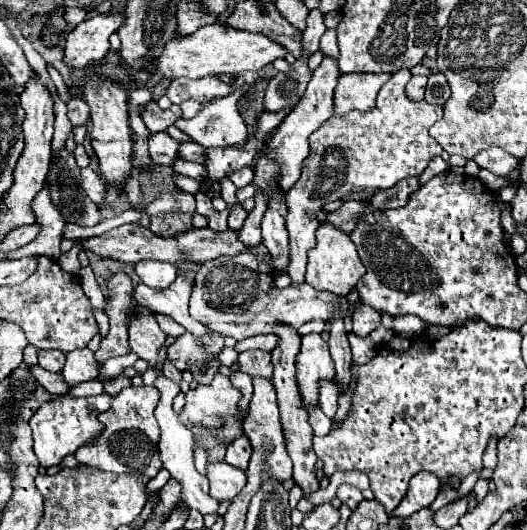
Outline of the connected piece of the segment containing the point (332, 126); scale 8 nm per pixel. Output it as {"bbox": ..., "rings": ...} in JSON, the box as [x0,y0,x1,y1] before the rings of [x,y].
{"bbox":[286,68,442,284],"rings":[[[408,68],[398,70],[380,88],[372,110],[350,112],[344,118],[332,116],[310,136],[310,154],[304,160],[300,180],[286,194],[286,224],[290,234],[290,262],[286,274],[292,278],[292,284],[304,284],[306,252],[316,246],[316,214],[324,210],[326,202],[340,200],[360,190],[392,188],[404,178],[420,176],[428,162],[440,156],[442,146],[430,138],[428,128],[442,118],[442,108],[408,100],[404,92],[408,80]]]}

